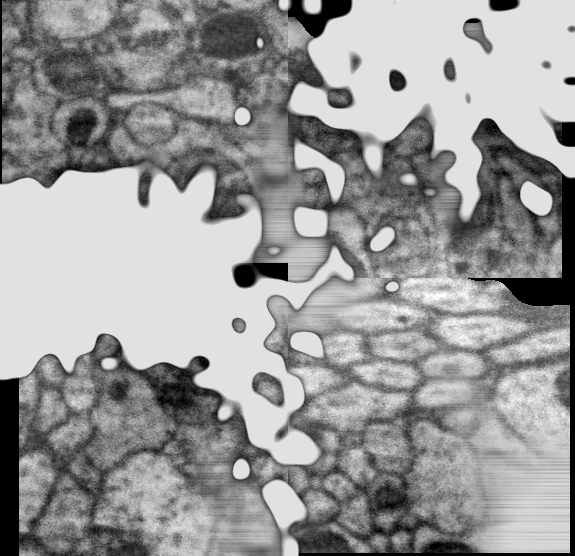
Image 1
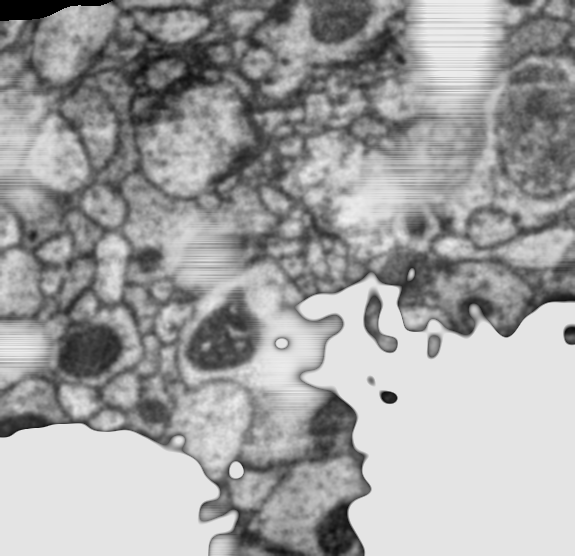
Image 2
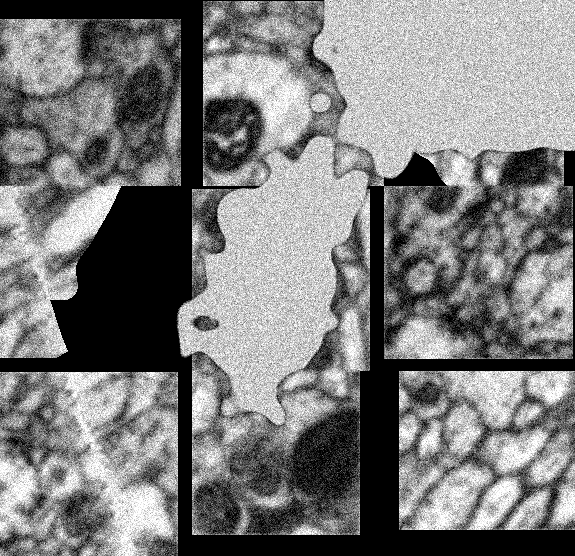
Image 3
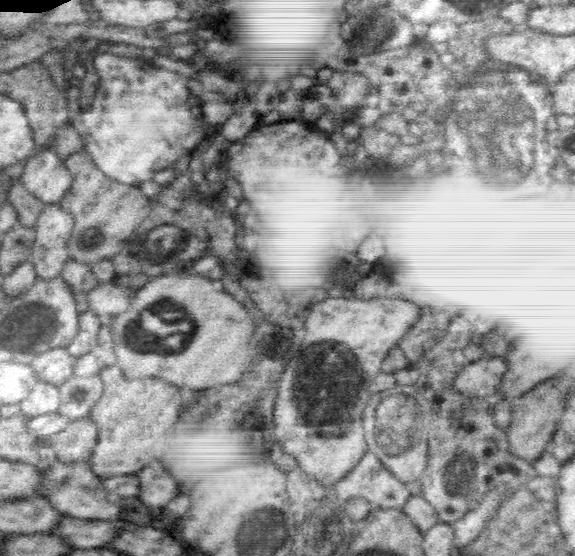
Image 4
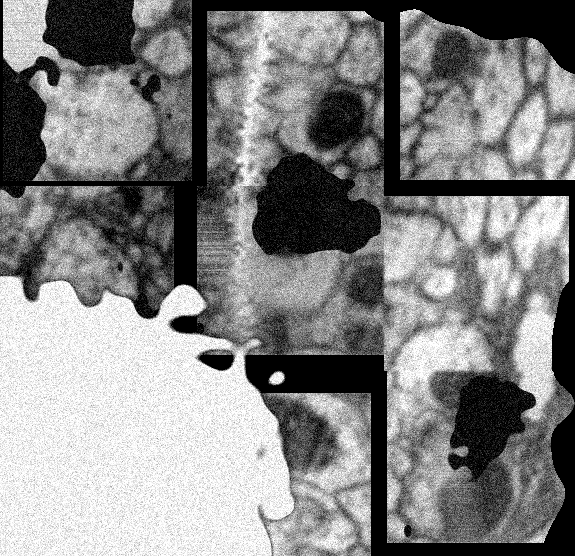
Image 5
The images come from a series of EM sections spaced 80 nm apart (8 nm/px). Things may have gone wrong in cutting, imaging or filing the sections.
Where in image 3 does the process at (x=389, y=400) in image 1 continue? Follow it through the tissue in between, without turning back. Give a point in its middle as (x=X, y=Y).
(x=449, y=506)

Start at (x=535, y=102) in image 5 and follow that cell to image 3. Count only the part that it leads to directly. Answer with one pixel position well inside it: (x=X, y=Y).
(x=496, y=503)

